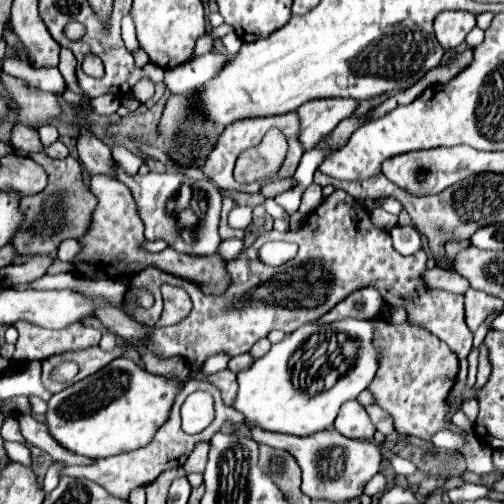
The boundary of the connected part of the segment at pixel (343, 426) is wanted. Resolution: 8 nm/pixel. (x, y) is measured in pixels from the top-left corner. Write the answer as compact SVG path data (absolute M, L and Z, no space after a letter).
M353 400L353 402L347 402L343 404L333 428L343 434L345 438L351 438L351 440L371 440L373 438L373 432L375 432L375 426L371 424L365 408Z

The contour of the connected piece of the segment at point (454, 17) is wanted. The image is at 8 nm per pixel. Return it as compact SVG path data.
M441 12L439 16L435 18L435 36L445 50L461 46L475 26L475 14L471 12Z

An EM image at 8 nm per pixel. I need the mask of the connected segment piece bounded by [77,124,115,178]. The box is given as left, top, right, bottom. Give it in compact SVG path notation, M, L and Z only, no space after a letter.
M81 124L81 138L79 138L79 158L83 162L83 168L89 172L89 176L109 176L115 178L115 160L111 156L111 148L105 146L101 140L89 134L89 130Z

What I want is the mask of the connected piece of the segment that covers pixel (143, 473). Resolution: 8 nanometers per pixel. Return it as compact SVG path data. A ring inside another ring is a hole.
M189 380L183 388L183 392L177 394L173 406L171 406L171 414L169 418L165 420L165 424L155 432L153 440L139 448L139 450L131 450L131 452L123 452L123 454L117 454L117 456L109 456L109 458L99 458L95 460L93 466L67 466L63 470L61 476L73 476L73 478L89 478L93 482L97 482L99 486L103 486L107 492L111 492L113 496L119 496L119 498L129 498L129 492L137 486L145 486L145 484L151 484L151 480L155 480L161 472L165 470L171 470L171 468L179 468L185 464L187 456L193 452L193 448L199 444L199 442L207 442L225 422L231 422L231 424L241 424L243 422L243 416L239 416L239 412L235 412L231 406L225 406L225 402L221 400L221 392L215 384L207 384L203 380ZM195 390L205 390L209 392L213 398L215 398L215 420L199 434L195 436L189 436L181 430L181 416L179 416L179 408L183 404L183 400L187 398L187 394L195 392Z

